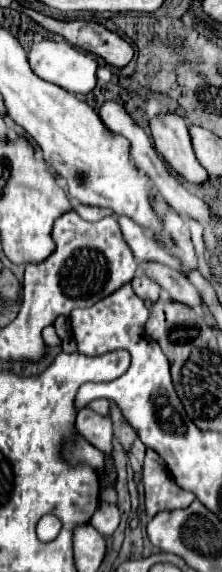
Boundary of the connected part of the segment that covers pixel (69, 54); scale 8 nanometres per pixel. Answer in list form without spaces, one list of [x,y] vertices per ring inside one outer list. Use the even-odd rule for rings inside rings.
[[[43,40],[43,42],[37,42],[31,46],[29,50],[29,64],[31,64],[31,70],[47,80],[47,82],[53,82],[73,94],[87,94],[95,88],[95,82],[97,82],[97,76],[95,76],[95,70],[97,70],[97,58],[89,52],[83,52],[75,46],[71,46],[69,42],[53,42],[53,40]]]

